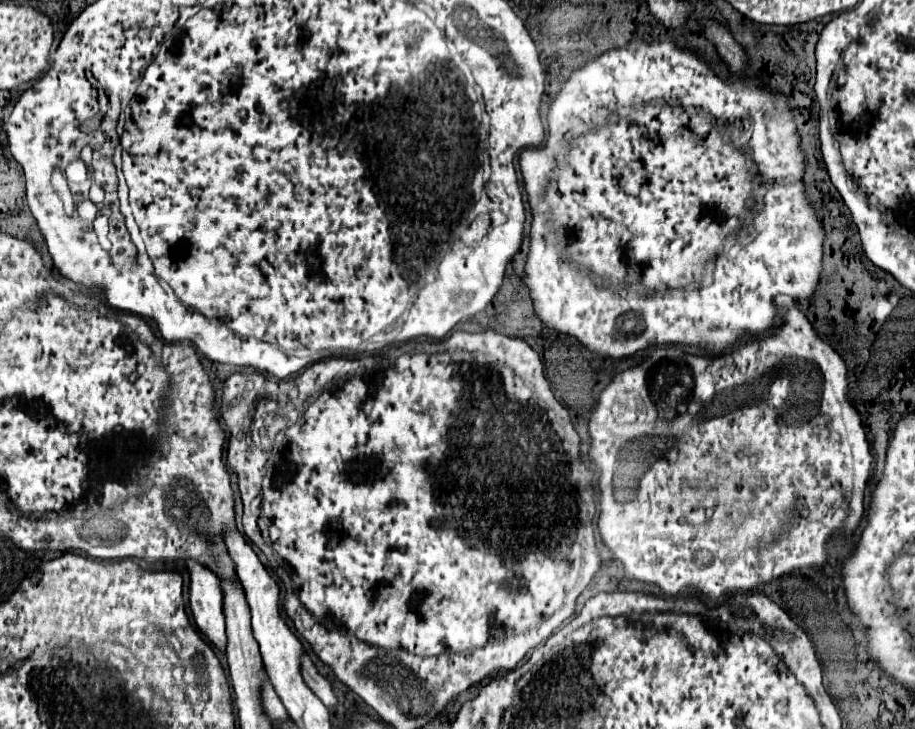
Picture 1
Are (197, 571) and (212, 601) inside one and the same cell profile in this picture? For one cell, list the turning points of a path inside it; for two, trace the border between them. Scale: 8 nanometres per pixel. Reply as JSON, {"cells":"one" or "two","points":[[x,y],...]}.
{"cells":"one","points":[[206,585]]}

